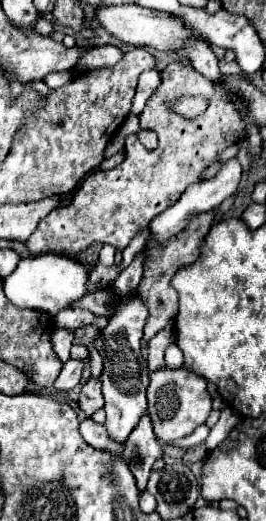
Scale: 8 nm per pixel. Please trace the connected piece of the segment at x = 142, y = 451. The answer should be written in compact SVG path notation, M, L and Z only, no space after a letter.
M144 416L138 424L138 428L128 436L124 442L126 448L122 452L126 464L130 466L132 474L136 476L138 490L146 492L146 482L152 472L152 464L162 456L162 444L158 442L150 418Z

